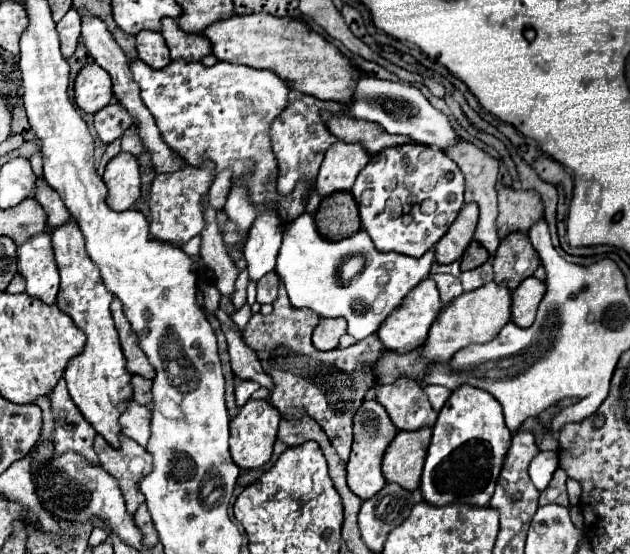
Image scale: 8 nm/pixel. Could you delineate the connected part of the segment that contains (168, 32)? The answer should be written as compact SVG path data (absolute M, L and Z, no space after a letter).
M162 18L162 28L160 28L160 34L164 36L166 40L166 46L170 48L170 56L176 60L176 58L182 58L186 62L192 62L192 60L202 60L204 56L212 54L212 46L208 42L206 36L202 34L186 34L174 18Z

